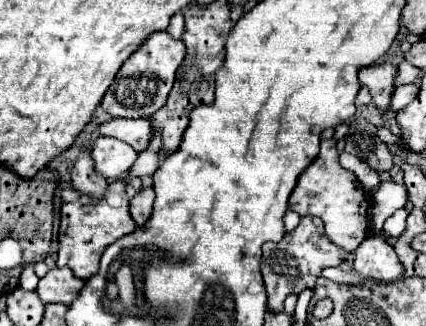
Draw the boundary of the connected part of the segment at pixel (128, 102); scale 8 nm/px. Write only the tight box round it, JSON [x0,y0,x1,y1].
[102,31,186,119]

